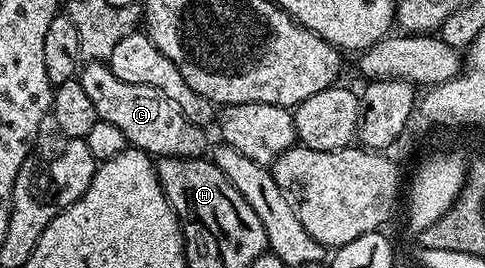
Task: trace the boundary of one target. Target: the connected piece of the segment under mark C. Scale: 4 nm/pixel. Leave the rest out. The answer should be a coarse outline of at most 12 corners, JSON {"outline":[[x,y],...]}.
{"outline":[[102,61],[78,83],[98,118],[151,157],[205,156],[207,128]]}

